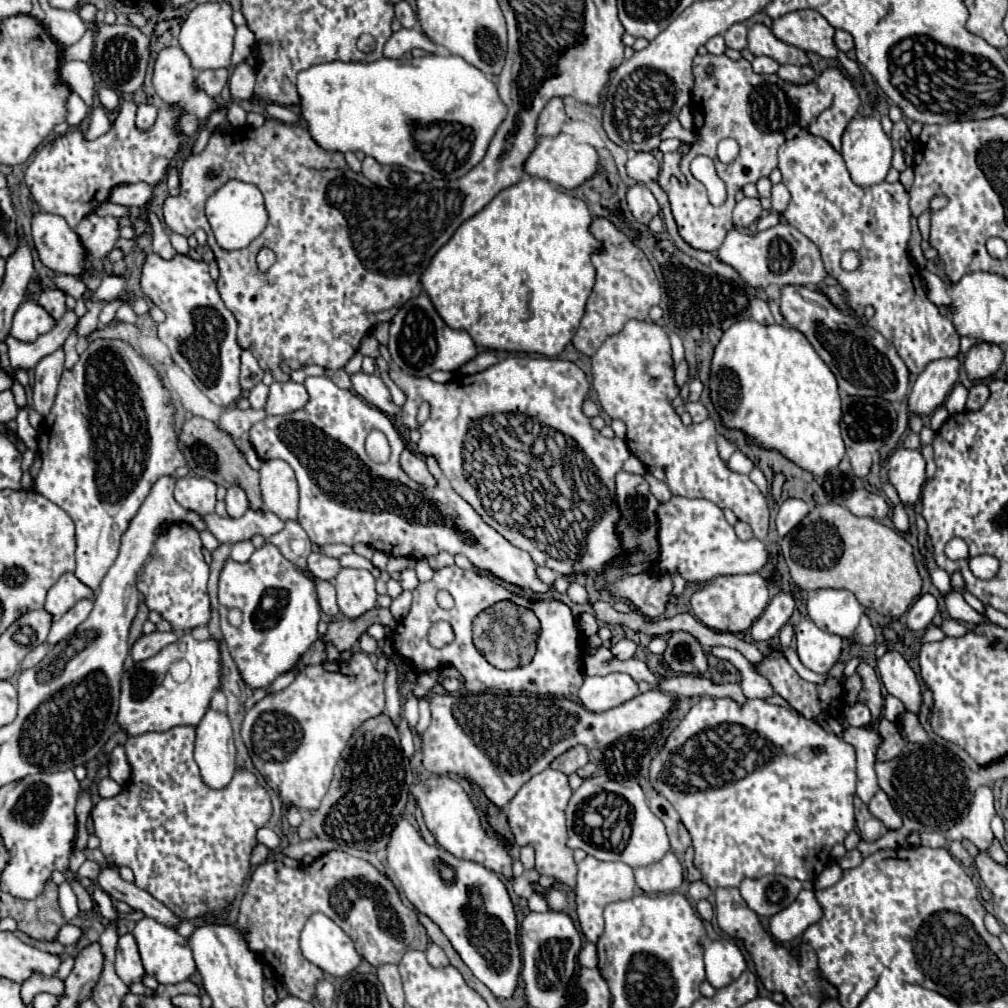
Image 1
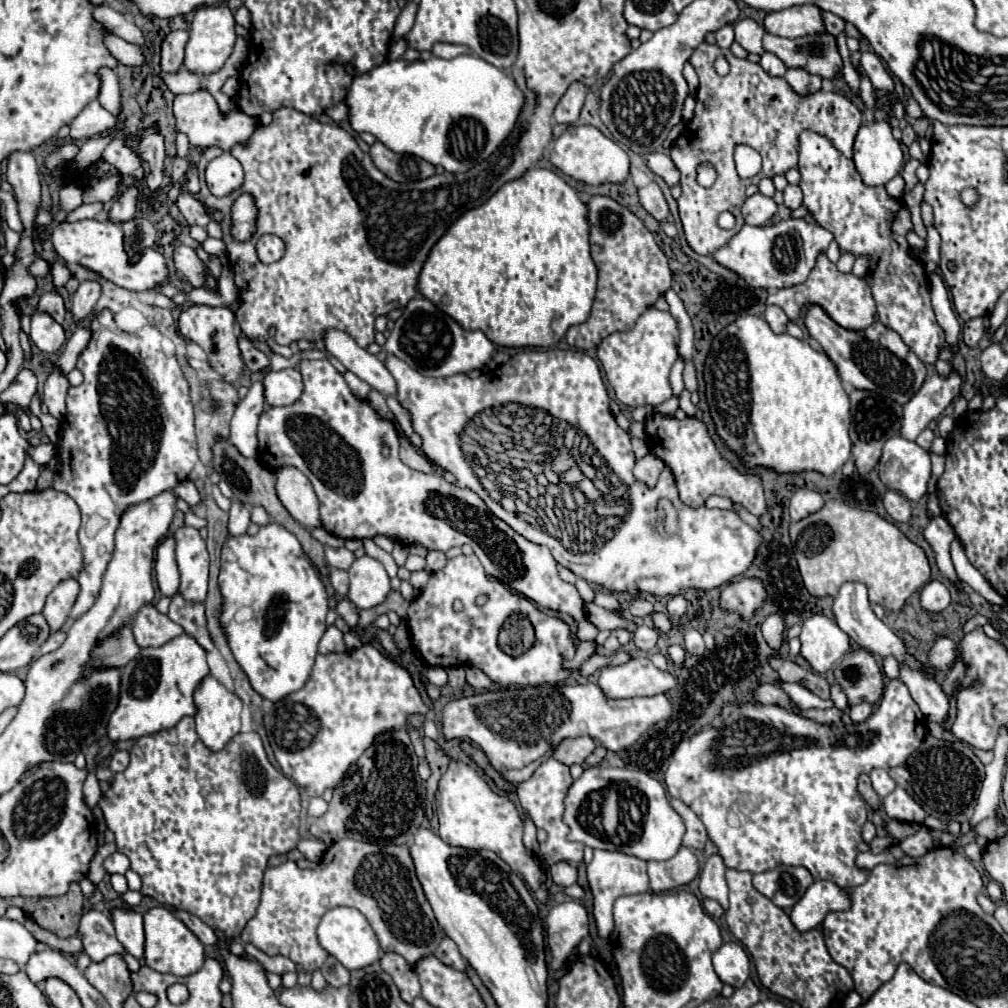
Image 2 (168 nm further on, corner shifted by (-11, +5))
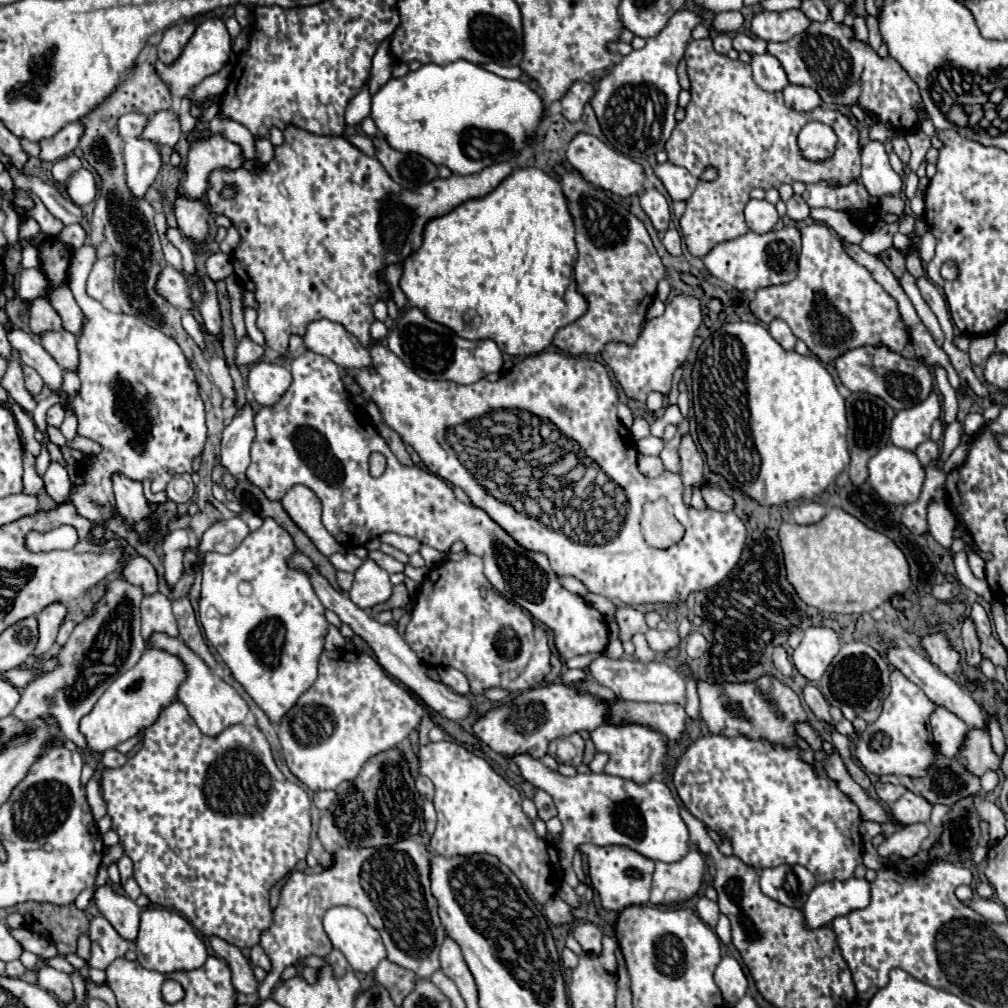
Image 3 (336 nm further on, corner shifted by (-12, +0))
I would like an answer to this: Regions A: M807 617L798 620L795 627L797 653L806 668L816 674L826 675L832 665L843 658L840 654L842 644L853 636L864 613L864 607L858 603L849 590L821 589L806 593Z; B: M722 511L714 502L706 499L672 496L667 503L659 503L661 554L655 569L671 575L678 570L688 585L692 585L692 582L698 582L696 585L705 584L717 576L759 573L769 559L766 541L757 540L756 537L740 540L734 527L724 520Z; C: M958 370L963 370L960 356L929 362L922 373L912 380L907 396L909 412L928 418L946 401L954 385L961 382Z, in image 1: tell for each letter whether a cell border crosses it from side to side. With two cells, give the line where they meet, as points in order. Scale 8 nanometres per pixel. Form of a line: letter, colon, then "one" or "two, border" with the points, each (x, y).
A: two, border (807, 617), (821, 629), (836, 633), (844, 641)
B: one
C: one

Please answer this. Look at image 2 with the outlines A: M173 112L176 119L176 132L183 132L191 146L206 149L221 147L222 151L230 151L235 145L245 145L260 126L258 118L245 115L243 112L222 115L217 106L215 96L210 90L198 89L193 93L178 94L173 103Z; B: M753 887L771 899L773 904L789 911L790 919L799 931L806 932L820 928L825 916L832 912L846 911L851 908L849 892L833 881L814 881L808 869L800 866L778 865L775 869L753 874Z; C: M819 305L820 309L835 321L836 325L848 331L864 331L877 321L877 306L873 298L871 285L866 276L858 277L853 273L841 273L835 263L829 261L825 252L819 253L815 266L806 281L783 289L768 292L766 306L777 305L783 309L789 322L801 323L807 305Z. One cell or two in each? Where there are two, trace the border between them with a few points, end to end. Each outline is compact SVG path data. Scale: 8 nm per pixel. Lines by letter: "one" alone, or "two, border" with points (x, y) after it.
A: one
B: two, border (814, 881), (801, 896), (788, 910)
C: one

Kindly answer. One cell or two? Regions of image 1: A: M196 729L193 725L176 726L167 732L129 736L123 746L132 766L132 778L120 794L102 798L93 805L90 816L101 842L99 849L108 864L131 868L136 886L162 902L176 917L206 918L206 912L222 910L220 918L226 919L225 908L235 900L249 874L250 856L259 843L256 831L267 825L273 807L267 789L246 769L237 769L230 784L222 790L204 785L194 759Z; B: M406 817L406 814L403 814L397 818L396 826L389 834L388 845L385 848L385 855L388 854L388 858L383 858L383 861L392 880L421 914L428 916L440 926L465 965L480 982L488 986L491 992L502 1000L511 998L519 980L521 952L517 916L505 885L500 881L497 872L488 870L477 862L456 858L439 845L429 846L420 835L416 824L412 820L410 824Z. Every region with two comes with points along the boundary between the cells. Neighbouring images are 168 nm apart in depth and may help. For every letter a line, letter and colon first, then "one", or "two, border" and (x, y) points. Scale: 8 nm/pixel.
A: one
B: one

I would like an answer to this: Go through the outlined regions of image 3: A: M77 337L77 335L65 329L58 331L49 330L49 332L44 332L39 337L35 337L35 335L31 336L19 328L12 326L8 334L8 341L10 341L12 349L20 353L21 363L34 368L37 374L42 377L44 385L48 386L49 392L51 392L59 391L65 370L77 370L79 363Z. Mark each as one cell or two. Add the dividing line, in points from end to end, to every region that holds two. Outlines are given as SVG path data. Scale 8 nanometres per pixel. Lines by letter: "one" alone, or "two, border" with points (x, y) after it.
A: two, border (39, 337), (39, 344), (64, 370)

